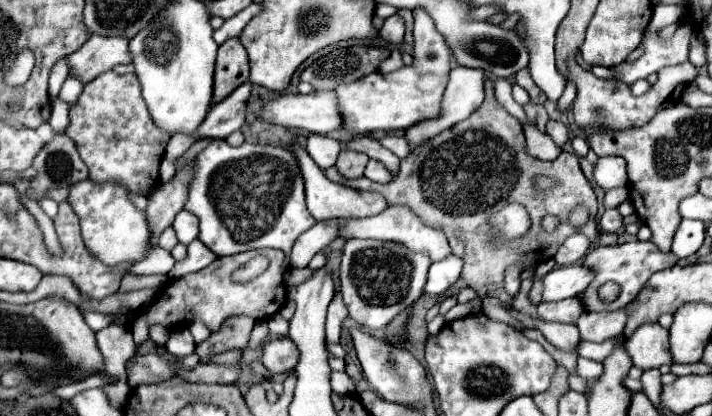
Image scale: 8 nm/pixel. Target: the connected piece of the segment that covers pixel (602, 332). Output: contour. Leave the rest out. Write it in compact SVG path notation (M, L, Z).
M625 310L589 312L589 314L581 314L581 318L577 320L577 330L579 330L581 340L605 342L609 338L623 334L625 322L627 322Z

